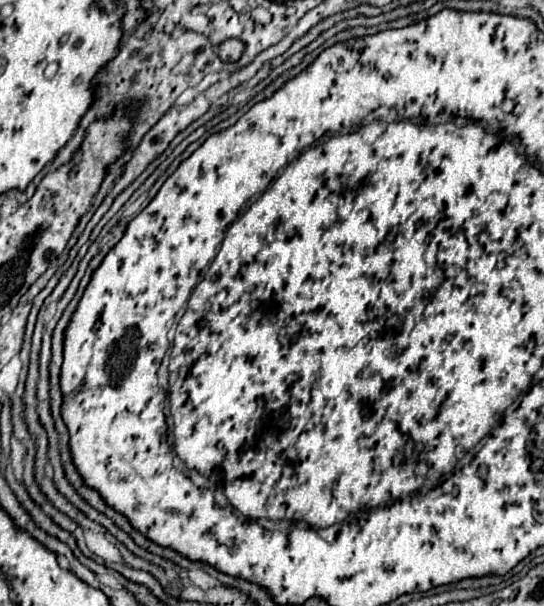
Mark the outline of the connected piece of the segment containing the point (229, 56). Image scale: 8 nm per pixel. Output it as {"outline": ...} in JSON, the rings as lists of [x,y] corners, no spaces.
{"outline":[[[228,39],[228,41],[224,41],[222,45],[220,45],[220,57],[222,57],[222,61],[230,61],[230,63],[234,63],[234,61],[238,61],[240,57],[242,57],[242,53],[244,53],[244,43],[240,41],[240,39]]]}

